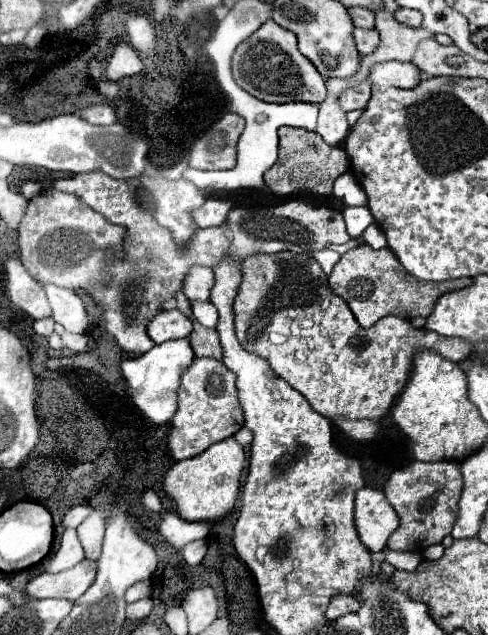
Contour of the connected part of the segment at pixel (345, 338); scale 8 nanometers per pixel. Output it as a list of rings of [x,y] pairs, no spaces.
[[[280,252],[270,256],[248,256],[242,262],[242,276],[244,280],[234,300],[234,324],[238,342],[248,352],[266,358],[270,368],[292,388],[296,388],[308,400],[308,404],[328,420],[342,416],[348,420],[380,422],[392,406],[394,398],[404,390],[414,356],[420,348],[432,350],[450,362],[462,362],[470,356],[468,344],[464,340],[452,340],[424,328],[414,328],[408,320],[398,316],[386,316],[372,328],[364,330],[358,326],[348,304],[330,290],[328,276],[310,254]]]

